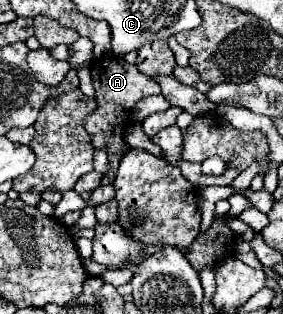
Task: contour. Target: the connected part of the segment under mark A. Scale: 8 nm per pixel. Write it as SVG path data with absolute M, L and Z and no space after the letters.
M109 56L109 58L99 58L91 64L91 78L93 86L97 90L97 110L91 114L91 118L85 124L85 130L89 132L93 146L105 146L109 154L113 152L125 152L129 146L123 140L125 126L127 126L127 114L135 108L135 104L153 94L161 94L161 88L157 80L141 74L135 64L125 62L121 56Z

